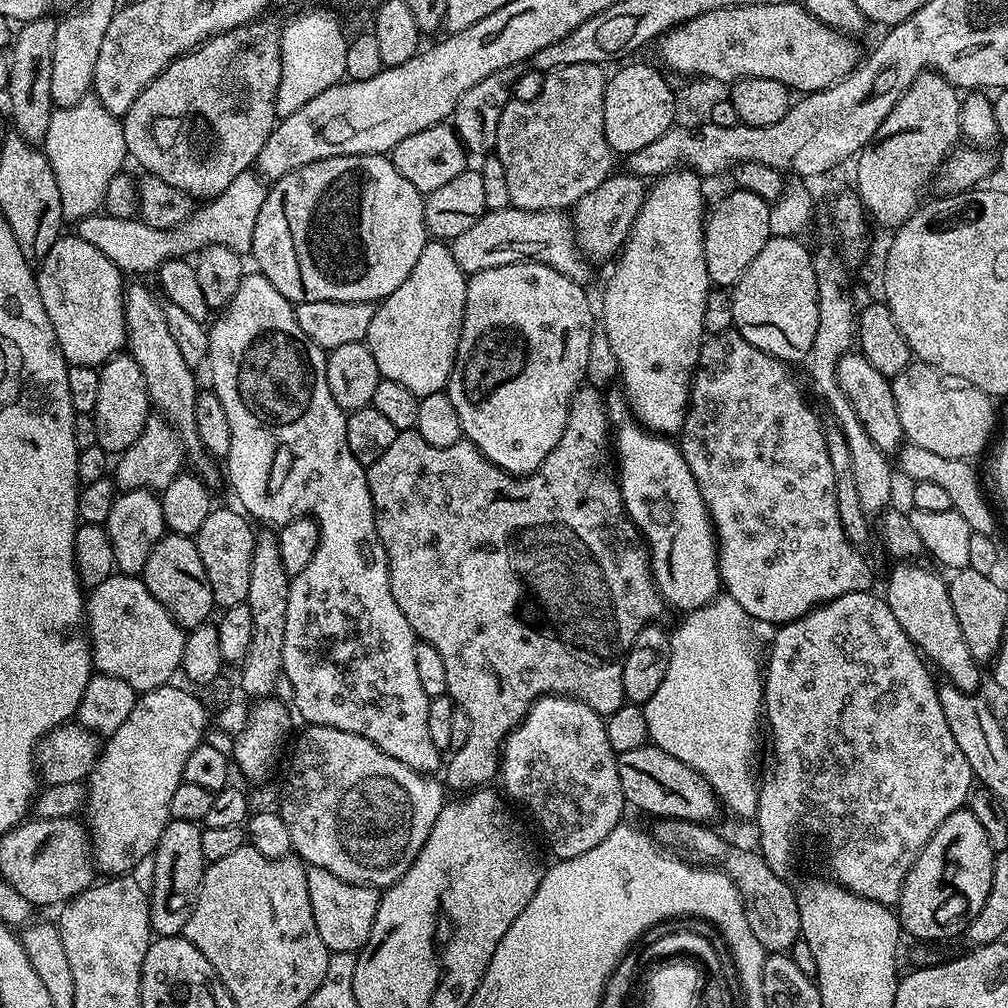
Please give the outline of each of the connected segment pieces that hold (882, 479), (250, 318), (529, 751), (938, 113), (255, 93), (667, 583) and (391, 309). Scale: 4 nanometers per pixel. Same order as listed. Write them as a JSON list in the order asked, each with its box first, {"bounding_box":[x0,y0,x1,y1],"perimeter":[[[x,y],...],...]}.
[{"bounding_box":[806,248,894,514],"perimeter":[[[820,248],[815,249],[814,252],[814,274],[816,275],[816,285],[818,286],[818,331],[814,333],[814,346],[810,346],[810,350],[808,351],[808,359],[806,361],[806,367],[808,367],[808,376],[810,379],[812,379],[812,384],[814,387],[816,387],[816,392],[818,395],[821,396],[822,399],[825,400],[826,403],[828,403],[828,412],[830,415],[832,415],[832,424],[835,425],[837,429],[840,430],[842,435],[845,436],[847,449],[850,450],[850,467],[851,467],[851,473],[854,474],[854,483],[855,483],[855,489],[858,490],[858,497],[859,501],[861,502],[862,510],[866,512],[867,514],[879,514],[884,511],[885,508],[889,507],[893,503],[892,500],[892,468],[894,472],[894,464],[892,461],[892,464],[889,459],[889,457],[882,451],[878,450],[878,446],[874,446],[874,442],[870,442],[870,434],[866,434],[866,430],[862,427],[862,422],[858,419],[858,414],[854,414],[854,408],[850,406],[850,402],[846,398],[846,394],[842,394],[842,390],[838,386],[838,374],[836,371],[838,370],[838,362],[840,359],[842,359],[846,353],[853,347],[854,344],[854,337],[856,334],[856,317],[857,313],[854,311],[852,312],[852,300],[850,297],[848,297],[848,280],[846,277],[844,277],[844,264],[842,261],[839,260],[838,257],[836,257],[836,252],[832,248]]]},{"bounding_box":[206,274,442,774],"perimeter":[[[263,274],[255,275],[245,275],[244,281],[238,286],[238,294],[228,303],[228,307],[217,315],[220,317],[210,324],[206,368],[207,371],[212,371],[211,391],[218,394],[218,402],[222,402],[222,410],[226,410],[226,418],[230,422],[230,450],[226,463],[228,463],[228,480],[232,483],[233,494],[236,495],[237,502],[235,503],[253,521],[261,520],[264,523],[261,525],[264,526],[283,526],[300,516],[306,516],[315,520],[320,528],[318,550],[314,550],[314,558],[310,558],[310,566],[306,566],[306,570],[302,570],[297,576],[291,577],[288,586],[286,638],[282,642],[282,662],[286,676],[293,683],[291,703],[296,712],[300,711],[301,718],[308,724],[334,726],[338,730],[358,734],[362,738],[372,740],[374,746],[390,754],[390,758],[398,758],[398,762],[410,766],[414,771],[425,774],[435,773],[441,767],[442,752],[434,746],[434,742],[430,742],[430,726],[426,722],[426,710],[430,698],[426,690],[422,690],[422,682],[418,682],[418,666],[414,663],[418,637],[410,626],[410,622],[406,622],[406,614],[398,610],[398,602],[394,602],[394,594],[390,594],[388,559],[386,550],[378,538],[376,511],[368,489],[368,474],[365,465],[360,464],[358,458],[354,458],[354,454],[350,454],[350,446],[346,442],[348,417],[344,409],[338,406],[338,402],[334,402],[334,394],[330,394],[330,382],[326,382],[328,357],[325,349],[318,347],[305,334],[302,326],[298,326],[298,318],[292,301],[287,300]]]},{"bounding_box":[498,695,626,861],"perimeter":[[[571,695],[541,696],[504,740],[498,769],[499,787],[513,805],[521,804],[532,815],[557,861],[578,858],[578,854],[594,850],[622,822],[620,815],[626,811],[622,782],[618,782],[617,752],[610,746],[605,721],[605,717]]]},{"bounding_box":[855,72,961,229],"perimeter":[[[923,72],[900,95],[894,110],[886,114],[886,122],[878,126],[875,140],[855,157],[855,195],[859,196],[865,213],[881,224],[881,229],[899,228],[921,207],[920,195],[924,187],[933,183],[936,171],[961,139],[961,99],[961,93],[955,86],[943,80],[937,72]]]},{"bounding_box":[122,23,280,198],"perimeter":[[[260,23],[243,24],[234,30],[213,36],[212,39],[204,41],[200,47],[192,49],[191,52],[183,56],[179,56],[177,60],[171,60],[146,85],[142,90],[142,94],[138,94],[138,98],[134,98],[134,106],[130,106],[130,110],[122,118],[124,137],[126,138],[129,157],[133,161],[136,159],[144,167],[143,171],[147,175],[162,178],[162,182],[170,182],[170,186],[174,186],[186,196],[211,198],[222,194],[222,190],[226,190],[226,186],[230,186],[230,182],[234,182],[234,178],[238,178],[238,174],[249,171],[255,165],[266,138],[270,138],[273,128],[278,123],[276,95],[278,94],[278,82],[280,81],[280,33],[277,25]]]},{"bounding_box":[607,391,721,614],"perimeter":[[[619,391],[607,393],[608,418],[614,425],[614,456],[620,459],[618,479],[620,493],[624,499],[624,508],[629,520],[636,523],[641,537],[650,553],[650,571],[656,589],[669,605],[672,604],[680,614],[693,612],[716,599],[721,591],[720,567],[718,566],[718,549],[716,533],[712,530],[712,519],[704,505],[702,494],[698,490],[698,482],[694,482],[694,474],[686,466],[686,458],[682,458],[679,447],[672,444],[667,435],[653,434],[634,419],[628,401]]]},{"bounding_box":[366,242,468,397],"perimeter":[[[430,242],[422,250],[422,258],[410,270],[406,282],[398,286],[389,296],[375,305],[376,313],[368,320],[366,343],[378,362],[378,370],[385,380],[393,380],[416,397],[429,396],[447,389],[448,379],[456,361],[456,351],[460,341],[460,328],[464,324],[464,307],[466,306],[466,286],[468,276],[454,260],[451,247],[444,242]]]}]

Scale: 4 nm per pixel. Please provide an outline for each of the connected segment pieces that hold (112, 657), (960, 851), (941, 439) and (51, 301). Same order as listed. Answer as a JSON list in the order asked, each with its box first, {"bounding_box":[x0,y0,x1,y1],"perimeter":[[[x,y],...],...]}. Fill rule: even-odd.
[{"bounding_box":[84,574,185,694],"perimeter":[[[114,574],[106,578],[106,582],[87,593],[84,614],[86,625],[88,624],[86,639],[92,649],[92,667],[99,675],[122,678],[126,686],[139,694],[161,688],[173,679],[172,675],[180,672],[185,629],[180,627],[180,623],[166,610],[166,606],[162,606],[162,602],[158,602],[158,598],[154,598],[154,594],[146,590],[140,576]]]},{"bounding_box":[898,810,994,942],"perimeter":[[[961,810],[950,814],[950,818],[946,818],[946,822],[942,822],[942,826],[938,826],[938,830],[934,830],[934,834],[930,838],[930,842],[926,842],[924,849],[918,854],[918,858],[914,862],[914,866],[906,874],[904,879],[904,885],[902,886],[902,894],[898,901],[898,915],[900,918],[901,929],[905,933],[908,932],[912,936],[917,936],[917,941],[920,942],[936,942],[932,940],[948,940],[951,936],[967,933],[968,923],[972,921],[978,914],[978,910],[982,910],[982,906],[986,902],[986,898],[990,894],[990,886],[992,885],[992,861],[994,859],[994,853],[987,841],[986,831],[982,828],[978,818],[969,810]]]},{"bounding_box":[891,362,996,461],"perimeter":[[[923,362],[908,364],[891,381],[907,443],[930,450],[930,454],[942,454],[942,458],[966,461],[971,461],[972,456],[987,446],[996,424],[996,412],[992,409],[993,397],[978,390],[978,386]]]},{"bounding_box":[35,234,128,369],"perimeter":[[[75,234],[61,235],[50,254],[35,269],[38,294],[46,306],[46,318],[54,326],[58,346],[69,365],[99,369],[125,347],[128,323],[124,313],[126,276],[102,250],[82,242]]]}]

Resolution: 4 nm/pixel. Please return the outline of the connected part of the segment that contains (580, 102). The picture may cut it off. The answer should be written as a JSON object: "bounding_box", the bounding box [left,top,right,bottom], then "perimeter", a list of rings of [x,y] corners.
{"bounding_box":[493,63,614,212],"perimeter":[[[571,63],[570,66],[555,68],[545,75],[542,92],[535,100],[511,100],[503,108],[493,151],[505,171],[513,207],[531,212],[566,210],[611,175],[614,156],[605,136],[607,75],[604,71],[596,63]]]}

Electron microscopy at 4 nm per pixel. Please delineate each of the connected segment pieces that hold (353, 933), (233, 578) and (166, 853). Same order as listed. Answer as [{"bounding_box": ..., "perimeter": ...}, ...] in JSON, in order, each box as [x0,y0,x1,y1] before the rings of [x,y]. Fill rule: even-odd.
[{"bounding_box":[306,868,381,953],"perimeter":[[[308,868],[306,890],[310,890],[310,910],[314,910],[314,926],[326,942],[329,953],[357,953],[366,946],[370,930],[374,926],[374,914],[378,914],[381,893],[368,884],[351,884],[330,870]]]},{"bounding_box":[194,507,256,610],"perimeter":[[[213,507],[212,512],[206,514],[206,522],[202,522],[202,530],[198,530],[194,537],[198,558],[202,558],[206,578],[210,578],[213,605],[220,610],[247,601],[250,594],[250,562],[254,562],[256,532],[253,521],[243,511],[232,508]]]},{"bounding_box":[148,819,206,936],"perimeter":[[[169,819],[168,825],[162,830],[162,838],[158,838],[155,853],[150,860],[150,865],[152,864],[152,888],[150,884],[148,898],[150,922],[156,936],[181,935],[193,908],[196,906],[196,894],[204,877],[206,867],[206,861],[202,854],[202,834],[200,829],[201,825],[191,820]]]}]

